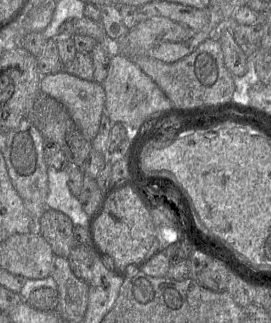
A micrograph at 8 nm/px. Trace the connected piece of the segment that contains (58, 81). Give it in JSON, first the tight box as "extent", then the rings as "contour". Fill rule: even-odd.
{"extent":[40,70,106,141],"contour":[[[62,70],[42,76],[40,89],[66,107],[86,139],[92,141],[97,136],[106,99],[101,83]]]}

